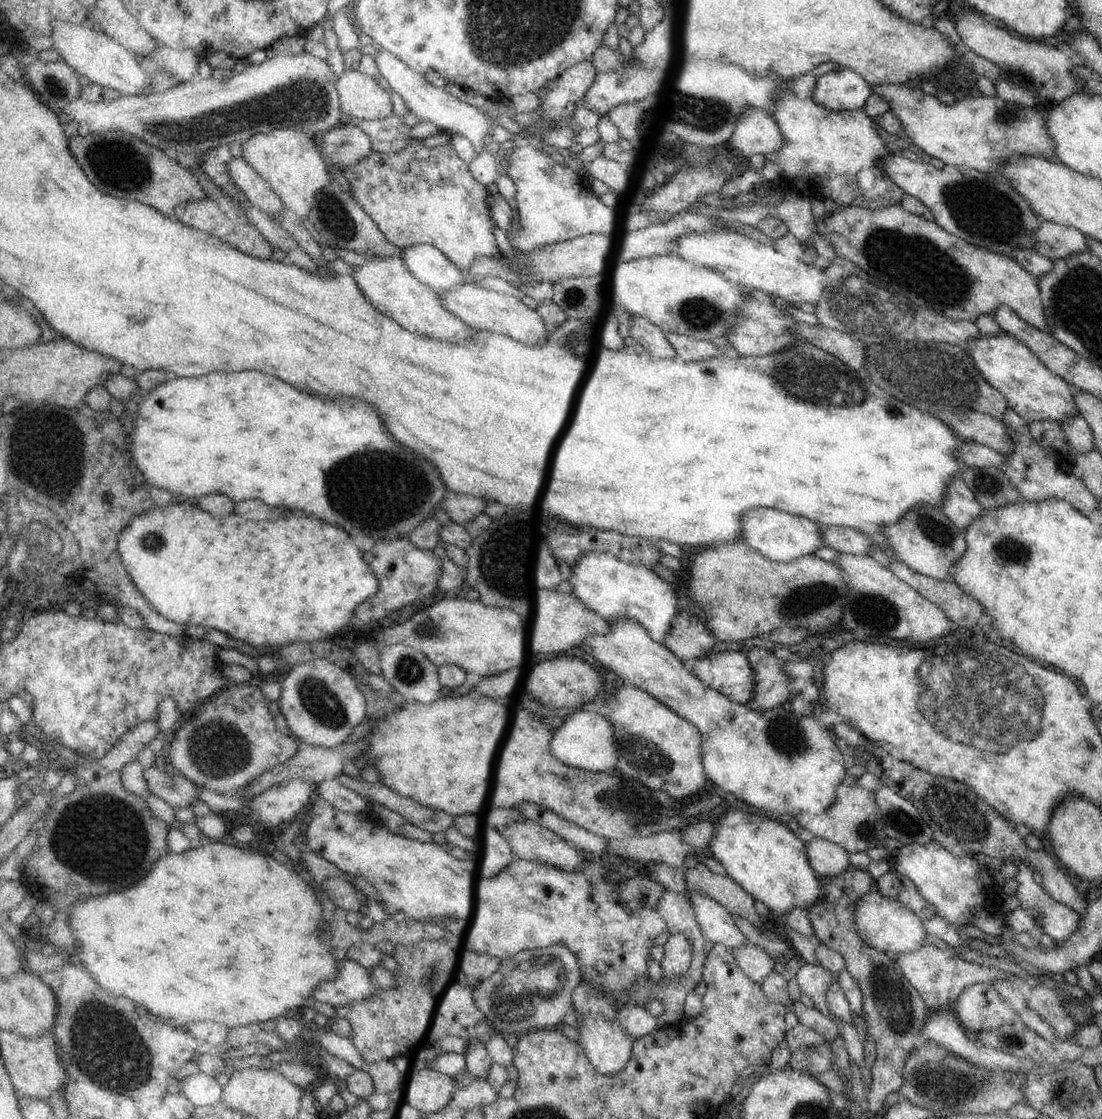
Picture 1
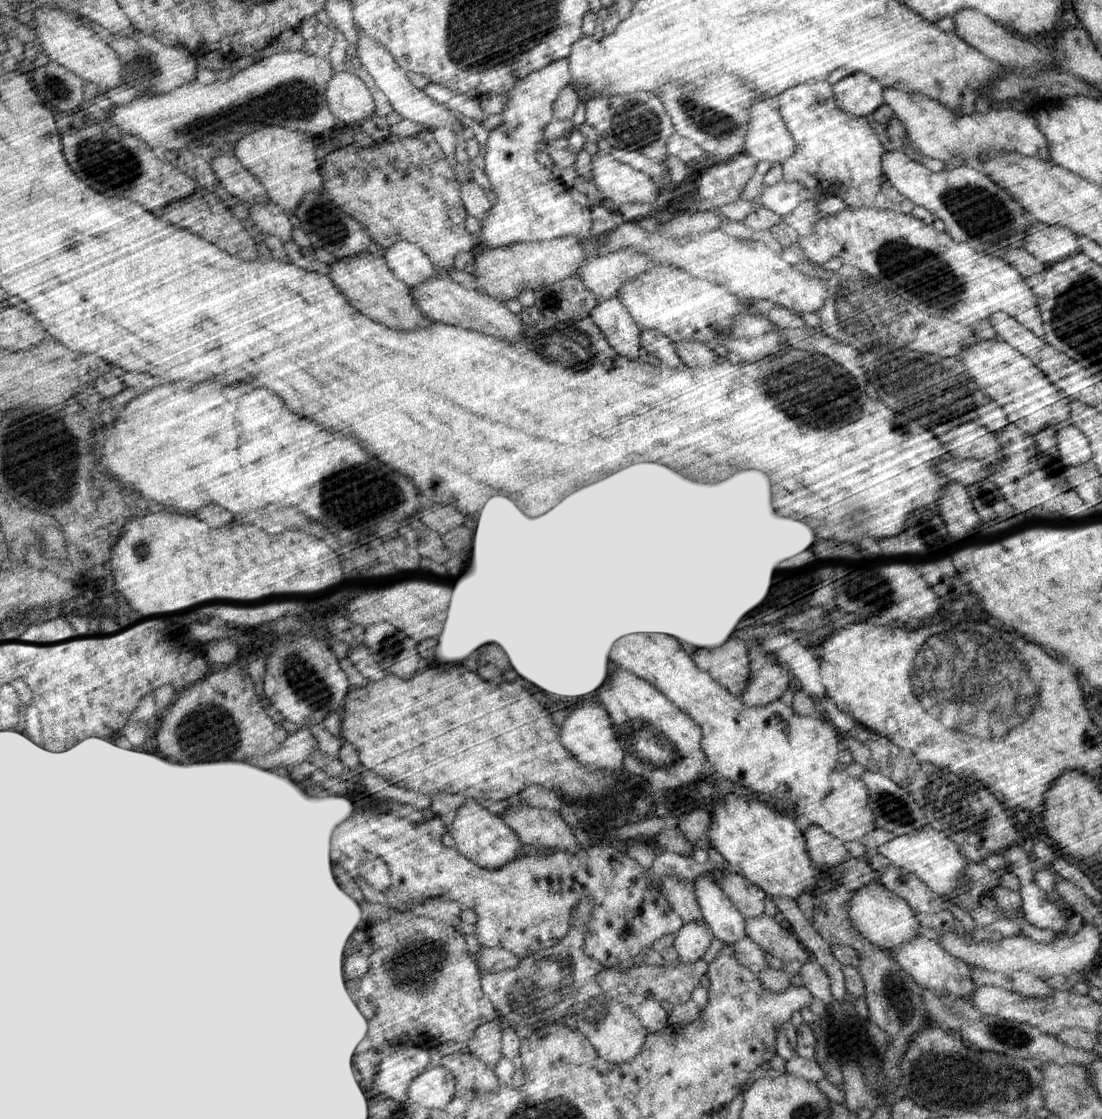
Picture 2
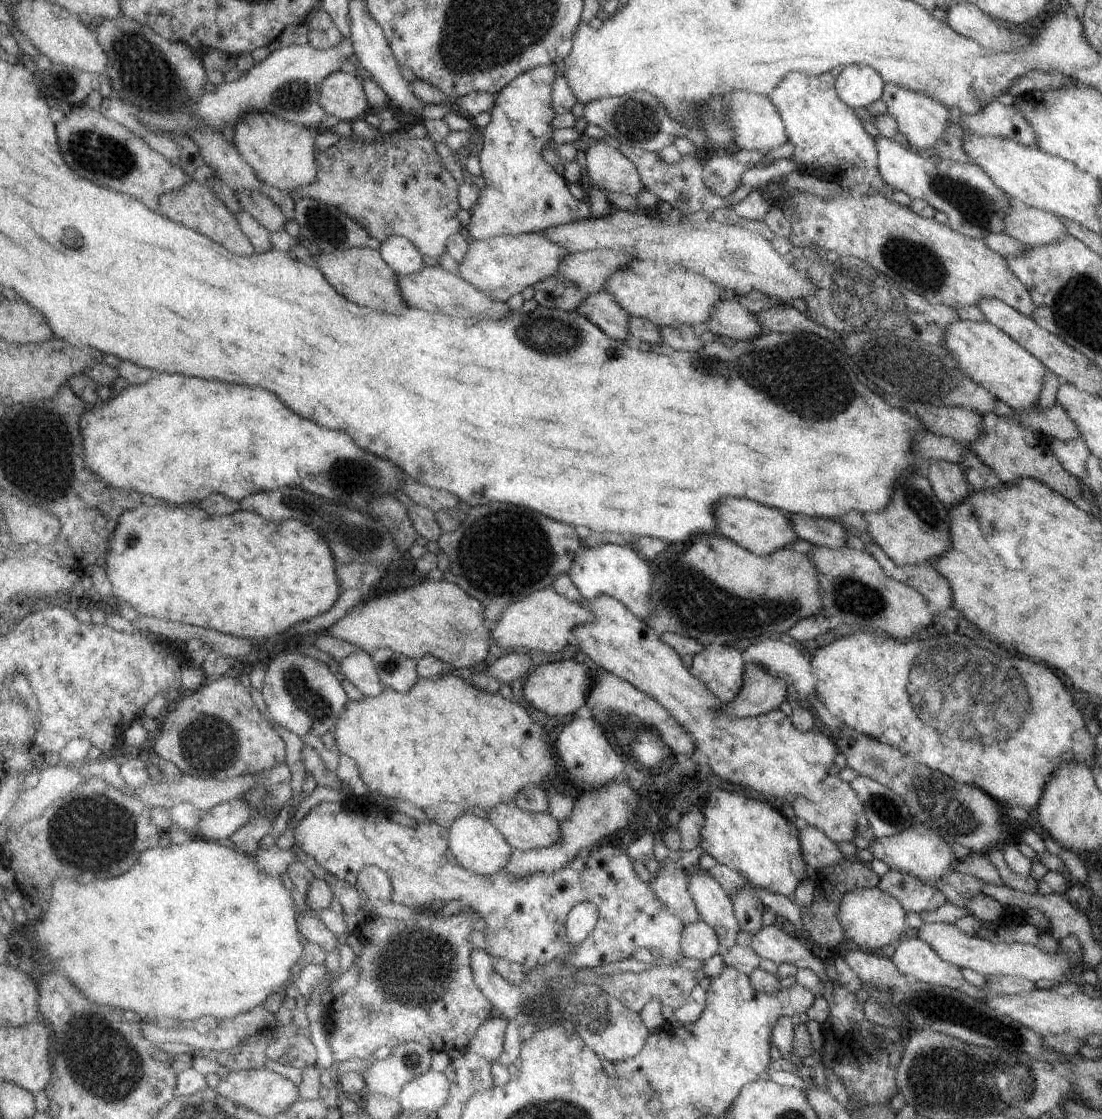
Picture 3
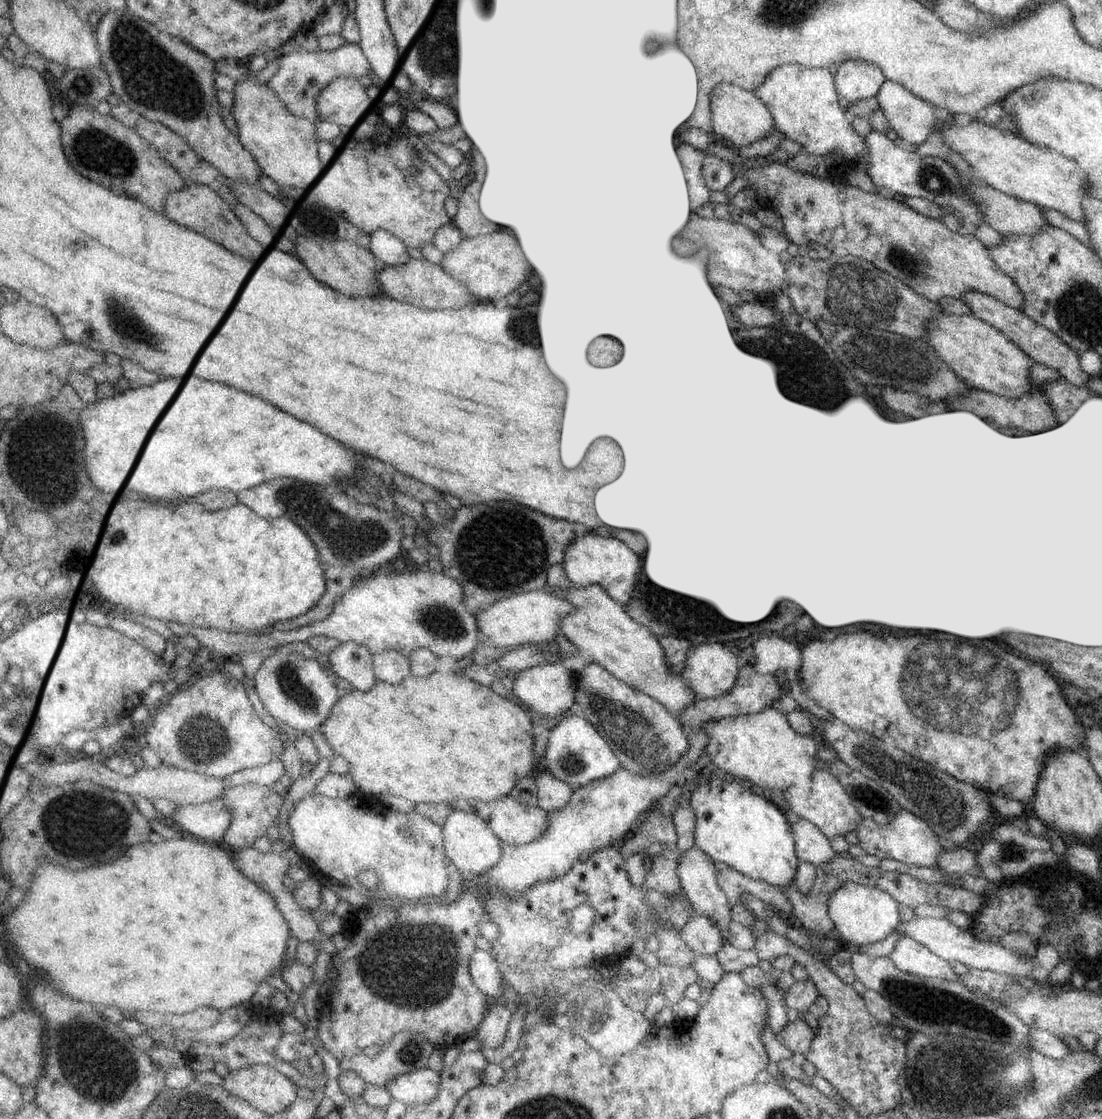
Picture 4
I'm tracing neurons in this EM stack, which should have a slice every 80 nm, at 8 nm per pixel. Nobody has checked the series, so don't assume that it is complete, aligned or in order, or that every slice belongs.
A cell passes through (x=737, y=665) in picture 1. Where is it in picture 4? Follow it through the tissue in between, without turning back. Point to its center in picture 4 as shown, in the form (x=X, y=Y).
(x=711, y=671)

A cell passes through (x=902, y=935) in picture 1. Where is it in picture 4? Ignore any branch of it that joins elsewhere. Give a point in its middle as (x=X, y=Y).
(x=861, y=915)

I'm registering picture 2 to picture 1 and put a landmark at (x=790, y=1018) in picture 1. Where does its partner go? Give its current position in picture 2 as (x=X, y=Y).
(x=797, y=1016)

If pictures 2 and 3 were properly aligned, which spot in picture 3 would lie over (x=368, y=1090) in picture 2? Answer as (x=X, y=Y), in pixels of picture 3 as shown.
(x=368, y=1095)

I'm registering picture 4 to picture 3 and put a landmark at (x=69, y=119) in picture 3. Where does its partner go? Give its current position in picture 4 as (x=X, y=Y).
(x=75, y=122)

